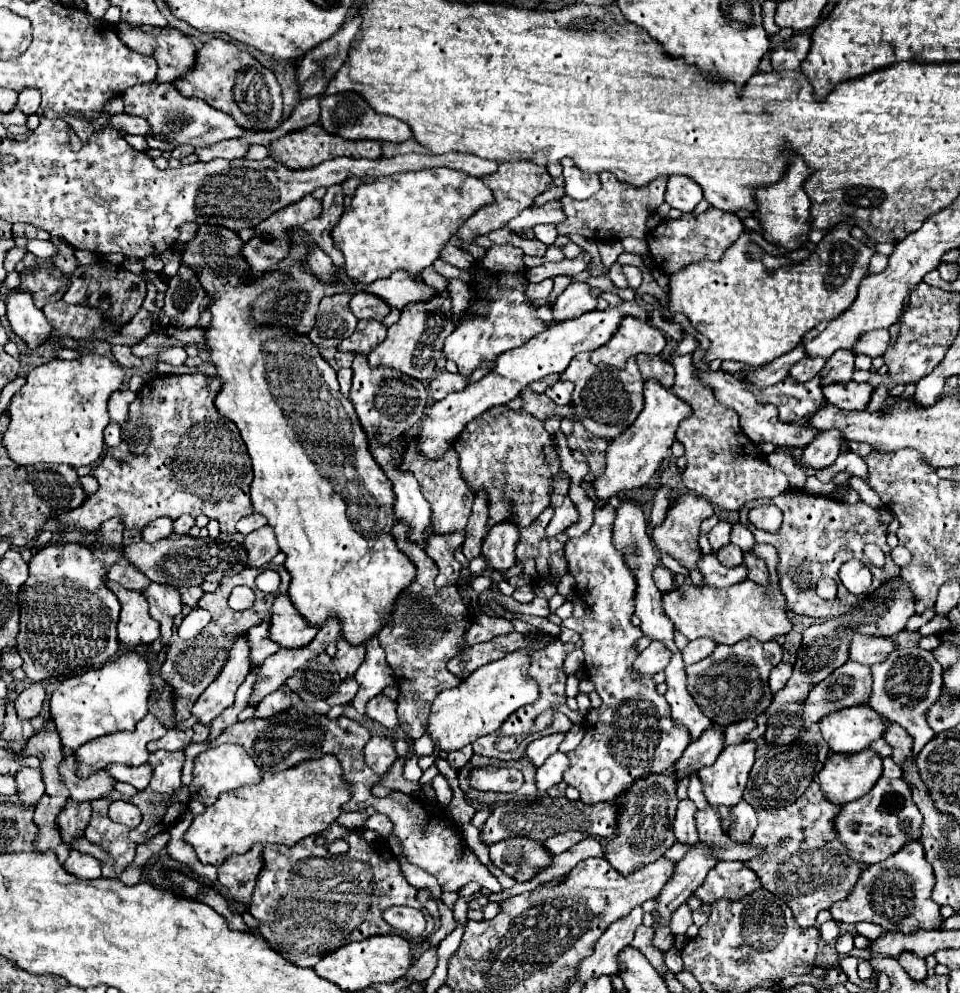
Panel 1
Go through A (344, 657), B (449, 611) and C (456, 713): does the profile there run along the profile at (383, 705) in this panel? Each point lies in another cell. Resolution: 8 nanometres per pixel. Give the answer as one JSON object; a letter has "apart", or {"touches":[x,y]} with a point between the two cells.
{"A":"apart","B":{"touches":[397,713]},"C":"apart"}

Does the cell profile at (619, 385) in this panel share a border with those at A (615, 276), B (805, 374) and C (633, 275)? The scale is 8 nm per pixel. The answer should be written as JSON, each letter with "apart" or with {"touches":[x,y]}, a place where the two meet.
{"A":"apart","B":"apart","C":"apart"}

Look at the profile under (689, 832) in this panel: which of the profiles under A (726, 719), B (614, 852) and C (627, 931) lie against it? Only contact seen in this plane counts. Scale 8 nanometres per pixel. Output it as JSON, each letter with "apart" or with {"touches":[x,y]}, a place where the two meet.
{"A":"apart","B":{"touches":[673,821]},"C":"apart"}

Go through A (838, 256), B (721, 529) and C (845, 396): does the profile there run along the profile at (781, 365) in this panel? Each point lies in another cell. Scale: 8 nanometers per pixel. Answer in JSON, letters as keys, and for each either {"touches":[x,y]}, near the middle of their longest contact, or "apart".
{"A":{"touches":[773,359]},"B":"apart","C":"apart"}

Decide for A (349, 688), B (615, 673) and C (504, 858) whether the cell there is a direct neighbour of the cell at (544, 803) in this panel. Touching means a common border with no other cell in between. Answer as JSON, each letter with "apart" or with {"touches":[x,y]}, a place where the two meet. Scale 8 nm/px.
{"A":"apart","B":{"touches":[598,802]},"C":{"touches":[516,836]}}

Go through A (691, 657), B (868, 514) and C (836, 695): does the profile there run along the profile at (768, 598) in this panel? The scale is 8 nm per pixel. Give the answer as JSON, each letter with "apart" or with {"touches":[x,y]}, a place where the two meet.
{"A":{"touches":[705,637]},"B":{"touches":[777,573]},"C":"apart"}

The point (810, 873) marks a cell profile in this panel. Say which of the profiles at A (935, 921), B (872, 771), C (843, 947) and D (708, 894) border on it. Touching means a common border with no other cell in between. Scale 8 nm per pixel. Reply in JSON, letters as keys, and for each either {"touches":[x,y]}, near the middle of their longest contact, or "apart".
{"A":{"touches":[850,892]},"B":{"touches":[824,796]},"C":"apart","D":{"touches":[754,872]}}

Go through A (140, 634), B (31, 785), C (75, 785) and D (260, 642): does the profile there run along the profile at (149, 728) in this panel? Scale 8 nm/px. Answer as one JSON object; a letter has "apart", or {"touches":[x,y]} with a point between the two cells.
{"A":"apart","B":"apart","C":{"touches":[86,776]},"D":"apart"}

